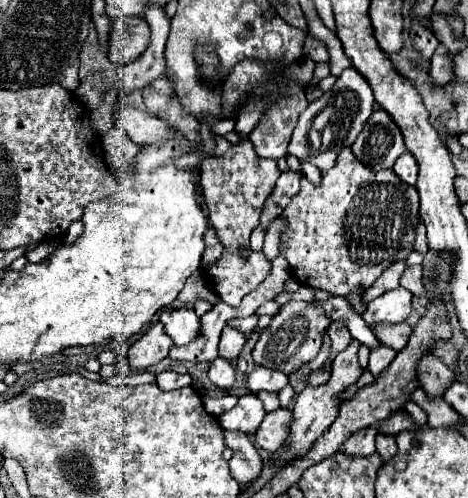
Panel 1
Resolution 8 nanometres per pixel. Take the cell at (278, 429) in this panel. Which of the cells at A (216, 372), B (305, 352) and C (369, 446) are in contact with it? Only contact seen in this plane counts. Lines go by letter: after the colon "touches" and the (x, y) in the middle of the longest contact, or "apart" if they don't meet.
A: apart
B: apart
C: apart

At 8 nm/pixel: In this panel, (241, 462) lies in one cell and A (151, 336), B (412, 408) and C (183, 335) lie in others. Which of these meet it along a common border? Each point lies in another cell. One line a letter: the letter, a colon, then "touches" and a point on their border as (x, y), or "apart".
A: apart
B: apart
C: apart

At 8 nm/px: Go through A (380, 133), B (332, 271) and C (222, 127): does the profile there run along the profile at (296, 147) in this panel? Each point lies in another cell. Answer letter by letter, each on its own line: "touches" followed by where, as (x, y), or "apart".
A: touches (362, 128)
B: touches (336, 158)
C: apart

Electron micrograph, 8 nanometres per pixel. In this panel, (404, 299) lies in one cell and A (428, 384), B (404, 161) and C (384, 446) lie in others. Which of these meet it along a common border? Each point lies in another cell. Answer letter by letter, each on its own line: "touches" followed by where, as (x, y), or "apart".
A: apart
B: apart
C: apart

